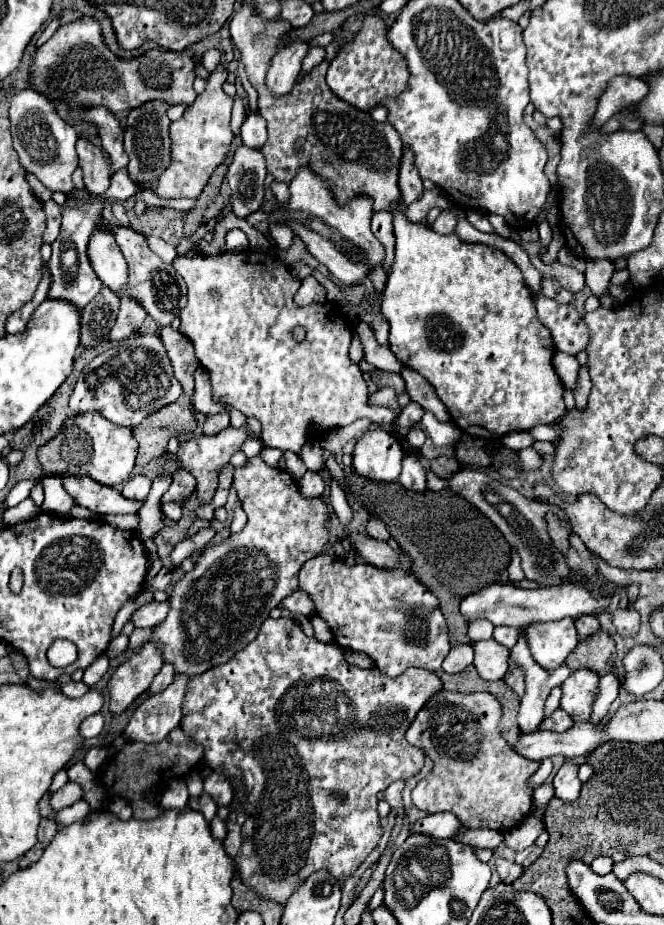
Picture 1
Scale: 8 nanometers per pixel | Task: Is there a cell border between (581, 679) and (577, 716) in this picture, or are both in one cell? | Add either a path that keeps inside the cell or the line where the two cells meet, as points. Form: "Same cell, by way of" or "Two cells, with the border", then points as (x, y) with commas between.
Same cell, by way of (578, 698)

